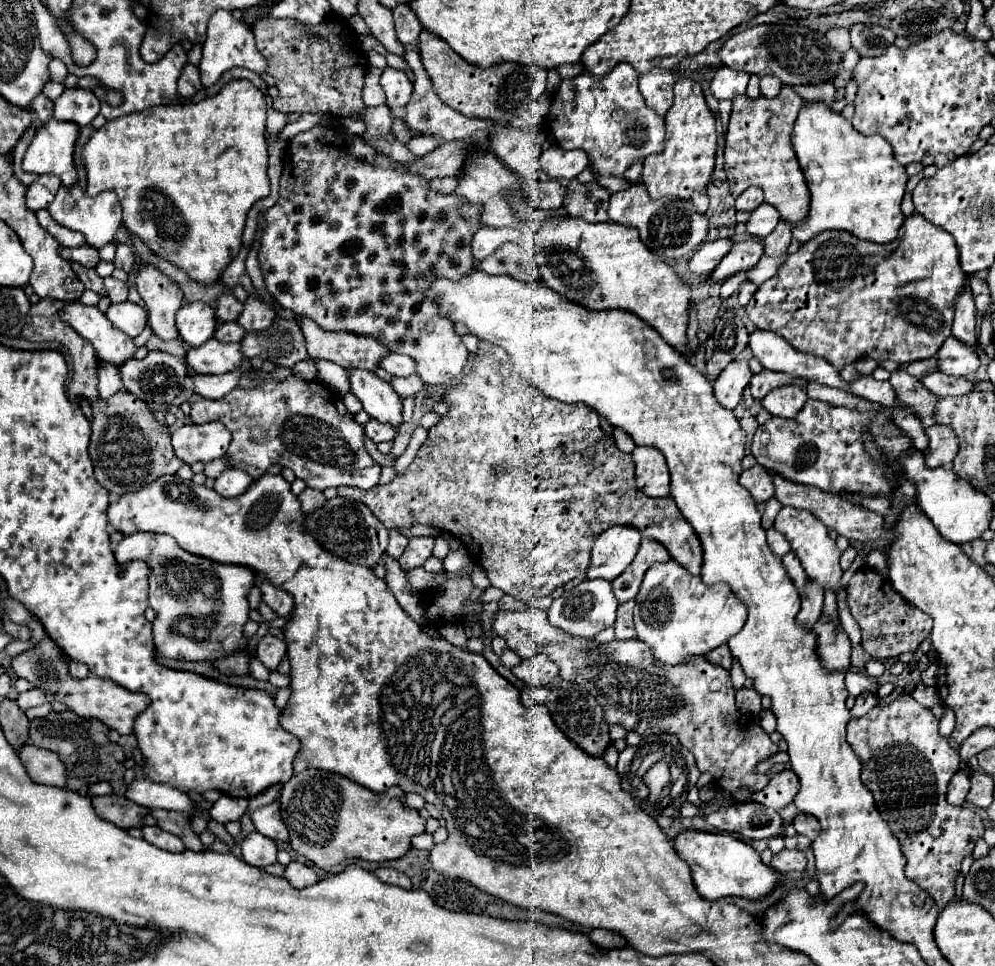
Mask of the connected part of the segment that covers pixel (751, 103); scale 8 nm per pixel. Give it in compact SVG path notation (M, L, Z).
M783 87L773 99L759 95L751 99L747 95L735 97L729 117L729 127L725 135L725 173L731 187L731 195L739 197L749 185L757 185L765 193L765 201L773 205L781 219L789 223L799 223L807 217L809 193L803 171L795 161L795 151L791 149L791 125L805 103L791 87Z

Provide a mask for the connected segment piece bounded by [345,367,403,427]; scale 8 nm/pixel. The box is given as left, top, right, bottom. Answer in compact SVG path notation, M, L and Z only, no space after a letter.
M345 367L345 371L351 383L351 393L357 395L357 399L363 403L363 409L373 419L391 423L395 427L403 423L401 397L387 381L379 379L373 371L359 369L359 367Z

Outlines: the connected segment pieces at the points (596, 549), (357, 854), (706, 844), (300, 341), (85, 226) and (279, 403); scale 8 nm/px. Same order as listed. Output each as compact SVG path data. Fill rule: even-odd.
M613 525L607 531L603 531L591 549L591 567L587 571L587 579L601 577L601 579L613 581L617 575L621 575L627 569L627 565L633 561L637 549L639 549L641 537L643 537L643 533L631 525Z
M307 769L293 775L283 785L279 803L293 851L307 857L323 871L329 871L345 859L377 863L399 859L409 851L411 837L425 831L425 819L405 805L399 787L391 787L385 793L373 793L347 777L323 769Z
M687 829L679 833L671 843L673 849L679 853L679 857L691 867L695 889L707 901L717 901L729 895L745 899L763 899L777 883L777 873L761 861L759 853L751 845L727 833L707 833Z
M287 319L275 321L271 329L265 329L257 337L255 345L253 345L253 335L243 337L241 349L243 349L243 355L249 359L253 359L255 355L261 359L269 359L271 363L281 367L293 367L295 363L307 359L305 339L299 325Z
M61 185L53 203L47 207L47 211L59 225L71 231L83 233L87 239L87 245L91 245L97 251L107 243L111 243L115 237L115 231L121 227L121 209L119 209L117 195L113 191L101 191L99 195L89 197L79 185L71 185L71 187Z
M295 377L279 383L265 381L249 391L233 389L215 401L195 393L191 397L191 419L193 423L223 423L233 435L227 453L233 467L247 471L253 479L259 479L271 465L279 463L289 467L307 487L319 491L339 485L367 491L379 483L381 467L369 457L363 445L363 427L345 409L341 395L319 381L301 381Z

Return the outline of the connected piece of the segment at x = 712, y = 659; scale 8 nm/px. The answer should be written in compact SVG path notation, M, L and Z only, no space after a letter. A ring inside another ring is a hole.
M721 645L719 649L713 649L711 653L707 653L707 655L703 655L709 663L715 663L715 665L721 665L723 669L731 669L731 651L729 651L729 647L727 645Z

